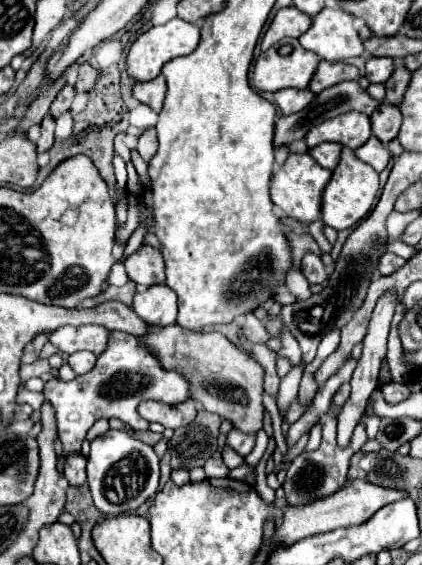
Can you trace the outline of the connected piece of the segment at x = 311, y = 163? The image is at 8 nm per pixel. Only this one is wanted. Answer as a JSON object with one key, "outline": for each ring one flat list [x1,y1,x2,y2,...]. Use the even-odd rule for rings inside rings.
{"outline":[[308,153,288,155,286,163,272,175,272,187,270,187,272,203,286,217,302,221,302,223,312,223,322,213,322,193,330,181,330,175,332,171,316,165,316,161]]}

